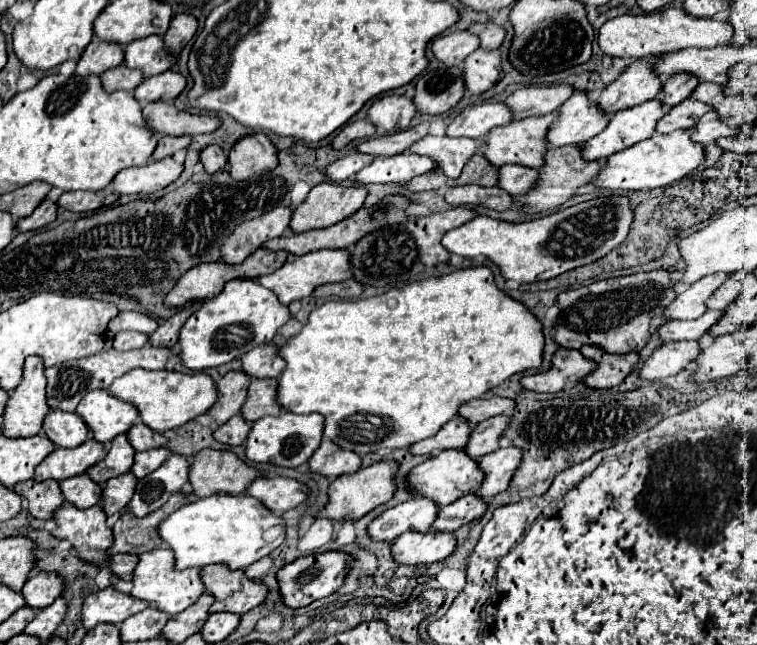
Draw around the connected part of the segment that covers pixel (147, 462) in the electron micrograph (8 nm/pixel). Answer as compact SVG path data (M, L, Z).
M158 447L158 449L150 449L150 451L142 451L136 453L134 457L134 465L132 465L132 473L142 479L148 473L152 473L154 469L158 469L168 457L172 455L172 451L168 447Z

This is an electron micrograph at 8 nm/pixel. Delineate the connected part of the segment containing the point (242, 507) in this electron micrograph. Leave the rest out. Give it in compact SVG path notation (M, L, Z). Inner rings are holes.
M210 495L206 499L196 499L194 503L188 503L174 511L160 527L160 537L172 547L176 555L176 567L188 569L188 567L206 567L210 563L226 563L230 569L244 569L252 565L254 561L262 559L264 555L272 553L286 537L286 523L280 515L266 509L256 497L246 495Z

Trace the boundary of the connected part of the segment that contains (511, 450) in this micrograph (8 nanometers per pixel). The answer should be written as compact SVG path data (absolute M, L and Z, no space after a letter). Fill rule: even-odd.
M506 447L496 449L494 453L488 453L480 459L480 467L486 469L486 481L482 483L482 489L478 495L482 495L486 501L490 501L494 495L506 491L510 487L510 481L516 473L516 469L522 463L522 449L520 447Z

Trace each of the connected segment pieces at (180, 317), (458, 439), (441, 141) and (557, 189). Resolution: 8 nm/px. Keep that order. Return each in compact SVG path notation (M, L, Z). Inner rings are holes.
M196 301L192 303L190 307L184 307L182 311L178 311L176 315L172 315L170 319L162 321L160 327L150 335L150 345L154 347L174 347L178 343L178 335L180 335L180 329L184 327L186 319L198 311L198 307L202 305L204 301Z
M454 417L450 423L442 425L442 429L428 439L422 439L412 445L412 453L416 455L434 455L444 449L462 449L472 433L472 423L464 417Z
M428 135L426 139L420 139L414 143L414 147L408 153L418 153L436 159L438 167L452 179L456 179L464 165L470 161L470 157L476 153L478 147L484 145L484 139L466 139L466 137L434 137Z
M584 143L578 145L566 145L566 147L552 147L546 153L546 165L540 169L540 183L534 187L534 191L520 197L520 203L524 205L526 213L538 213L538 211L552 211L572 199L576 193L584 191L598 173L604 169L606 161L586 161L582 157Z

